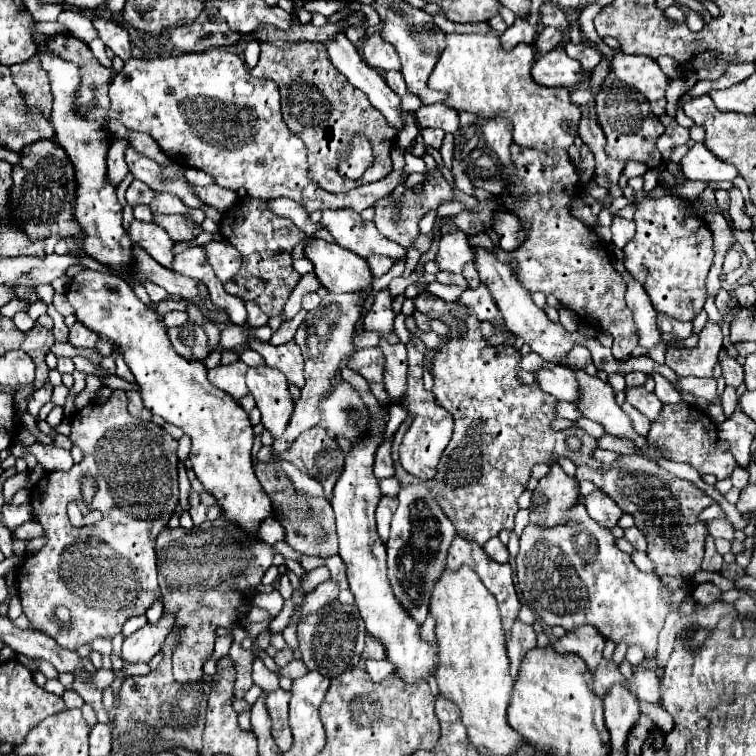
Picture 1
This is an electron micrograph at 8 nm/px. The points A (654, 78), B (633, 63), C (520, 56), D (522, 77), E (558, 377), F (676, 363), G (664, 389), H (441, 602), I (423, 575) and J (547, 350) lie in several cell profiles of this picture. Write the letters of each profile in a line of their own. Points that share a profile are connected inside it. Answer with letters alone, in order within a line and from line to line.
A B
C D
E
F
G
H
I
J

